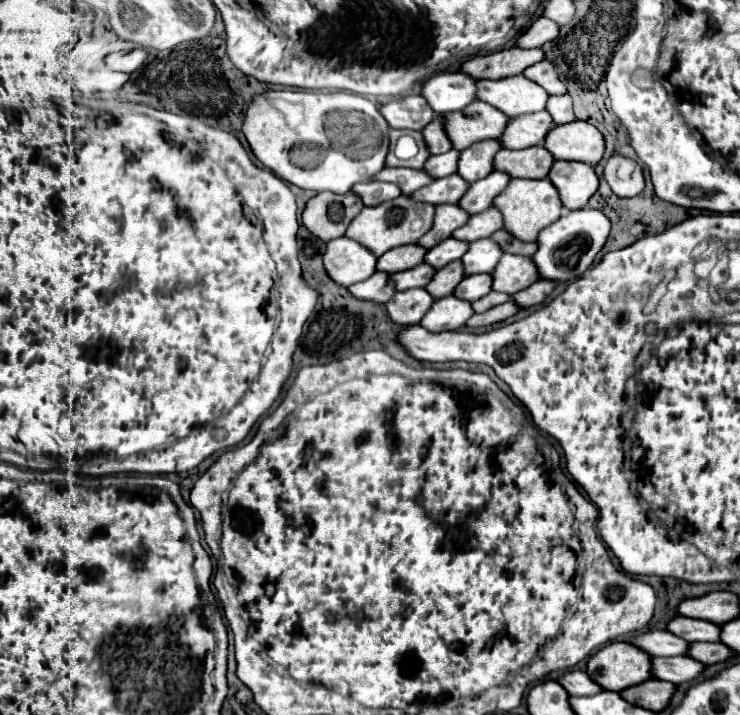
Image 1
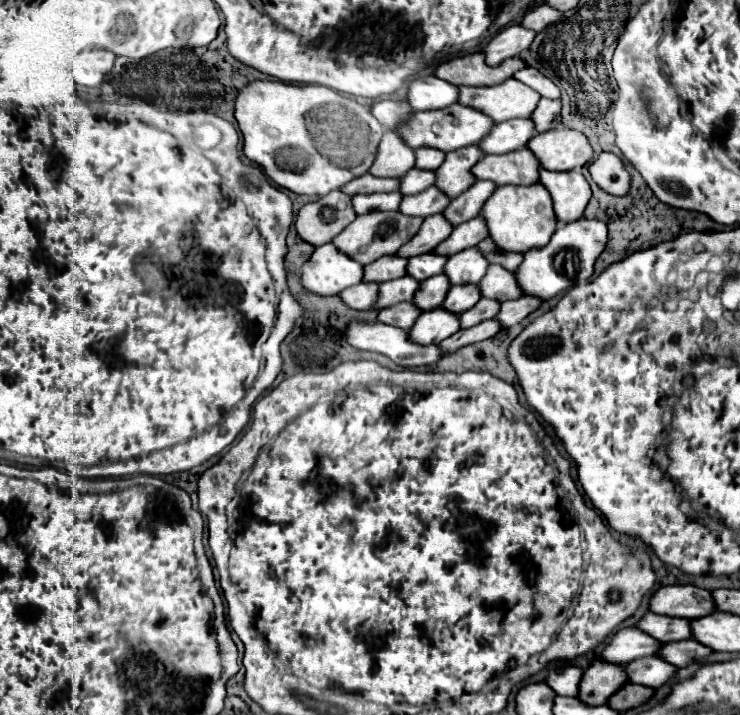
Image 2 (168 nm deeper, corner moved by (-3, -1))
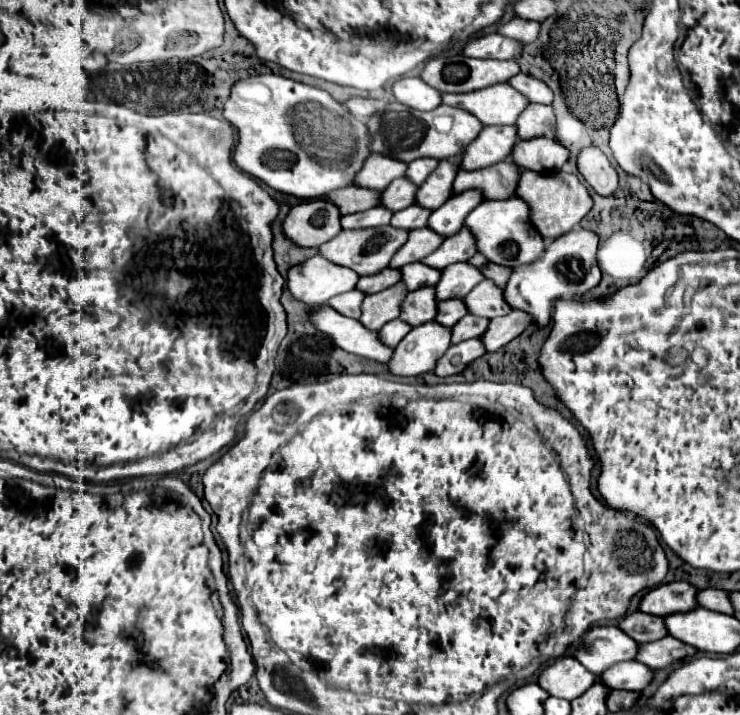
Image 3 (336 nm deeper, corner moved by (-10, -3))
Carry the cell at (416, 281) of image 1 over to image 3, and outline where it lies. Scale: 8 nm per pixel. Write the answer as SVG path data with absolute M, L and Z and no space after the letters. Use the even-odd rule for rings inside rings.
M397 282L395 286L381 290L379 294L365 296L359 322L369 330L381 330L387 322L399 316L399 302L403 302L405 296L407 288L403 286L403 282Z

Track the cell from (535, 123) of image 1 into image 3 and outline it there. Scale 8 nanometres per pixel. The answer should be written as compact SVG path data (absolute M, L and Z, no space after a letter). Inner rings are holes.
M483 126L479 136L457 158L457 166L459 170L481 170L507 160L515 142L515 126Z

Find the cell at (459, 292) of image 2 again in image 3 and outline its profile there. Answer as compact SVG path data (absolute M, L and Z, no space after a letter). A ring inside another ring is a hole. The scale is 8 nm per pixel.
M451 298L447 302L439 302L437 304L437 314L435 314L435 322L441 324L441 326L455 326L455 322L459 322L459 318L463 318L467 314L465 306L463 306L463 300L459 298Z

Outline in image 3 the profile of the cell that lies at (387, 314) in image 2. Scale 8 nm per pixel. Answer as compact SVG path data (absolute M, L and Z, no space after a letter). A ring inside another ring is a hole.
M391 320L391 322L387 322L387 326L383 326L383 330L379 330L379 340L381 340L385 346L395 348L395 346L407 336L409 330L411 330L411 326L407 326L405 322Z

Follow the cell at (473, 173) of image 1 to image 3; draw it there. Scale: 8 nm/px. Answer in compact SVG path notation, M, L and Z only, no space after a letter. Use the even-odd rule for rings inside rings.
M441 160L437 168L427 176L427 180L415 192L415 204L427 210L435 210L447 202L451 196L451 182L455 180L455 164Z

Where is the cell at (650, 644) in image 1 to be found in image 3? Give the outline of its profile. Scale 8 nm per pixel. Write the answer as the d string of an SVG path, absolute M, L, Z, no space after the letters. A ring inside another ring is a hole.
M593 626L575 648L575 658L595 676L615 662L633 660L637 644L617 626Z

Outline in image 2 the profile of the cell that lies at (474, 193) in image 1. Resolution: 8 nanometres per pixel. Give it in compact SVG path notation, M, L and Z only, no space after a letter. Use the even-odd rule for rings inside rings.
M478 180L472 188L468 188L468 192L464 192L452 200L452 204L444 210L444 216L454 226L476 218L482 212L484 202L490 198L490 194L494 190L496 190L496 184L492 180Z

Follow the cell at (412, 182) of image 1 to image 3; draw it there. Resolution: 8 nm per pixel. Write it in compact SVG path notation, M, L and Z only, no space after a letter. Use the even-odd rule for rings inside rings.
M351 184L345 188L333 190L329 194L329 200L339 208L341 216L345 216L345 214L355 214L355 212L375 208L379 204L379 196L381 192L377 190L359 190L357 186Z

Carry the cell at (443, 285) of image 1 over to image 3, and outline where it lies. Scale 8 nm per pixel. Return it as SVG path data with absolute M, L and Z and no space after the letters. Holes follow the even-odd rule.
M419 288L415 292L409 292L405 296L405 300L399 306L401 314L399 320L407 322L409 326L421 326L425 322L431 322L437 310L437 302L435 302L435 288Z

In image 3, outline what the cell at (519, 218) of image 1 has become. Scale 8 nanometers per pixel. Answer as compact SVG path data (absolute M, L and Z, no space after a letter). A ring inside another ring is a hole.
M519 198L481 202L475 210L469 212L463 224L471 230L477 252L481 252L489 262L499 266L515 268L515 266L531 264L535 258L539 258L539 254L545 248L543 238L537 234L537 230L529 222L527 204L523 204L523 200Z

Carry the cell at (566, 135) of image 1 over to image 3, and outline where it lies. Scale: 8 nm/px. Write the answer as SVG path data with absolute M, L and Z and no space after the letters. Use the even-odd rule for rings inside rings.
M531 138L521 140L511 150L511 160L523 168L533 172L545 172L545 170L559 170L569 158L567 148L563 148L553 138Z

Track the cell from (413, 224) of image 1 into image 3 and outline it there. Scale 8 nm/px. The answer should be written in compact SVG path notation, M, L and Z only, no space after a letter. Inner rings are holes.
M379 226L379 228L367 228L367 230L341 230L335 238L319 246L319 254L337 266L355 270L359 276L371 276L389 266L389 260L403 246L403 242L407 240L407 234L409 232L395 230L393 226Z

